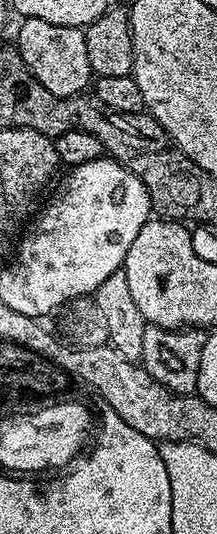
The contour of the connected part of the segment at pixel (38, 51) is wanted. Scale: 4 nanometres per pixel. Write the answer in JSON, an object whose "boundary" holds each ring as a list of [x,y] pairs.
{"boundary":[[[41,18],[24,19],[19,28],[17,47],[25,66],[49,90],[49,94],[58,96],[77,96],[83,88],[92,83],[93,73],[87,49],[87,33],[81,28],[69,26],[53,26],[53,22],[45,22]]]}

